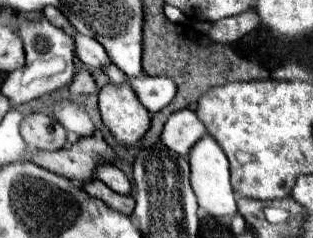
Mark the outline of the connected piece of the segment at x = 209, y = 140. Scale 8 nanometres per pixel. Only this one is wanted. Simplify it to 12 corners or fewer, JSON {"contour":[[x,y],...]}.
{"contour":[[209,133],[189,151],[191,185],[211,217],[235,215],[229,161]]}

